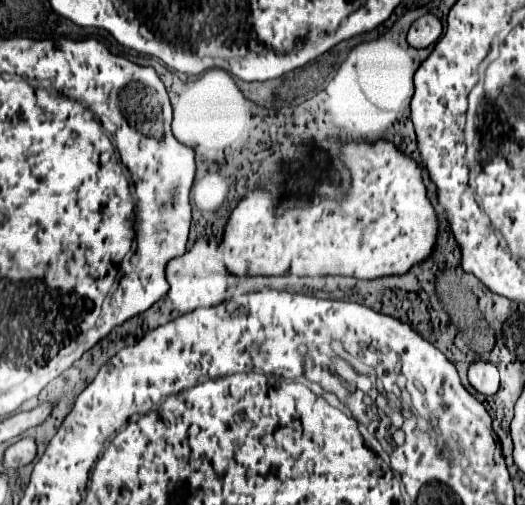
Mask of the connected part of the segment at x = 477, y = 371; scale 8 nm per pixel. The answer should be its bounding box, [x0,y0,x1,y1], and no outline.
[468,360,500,396]

